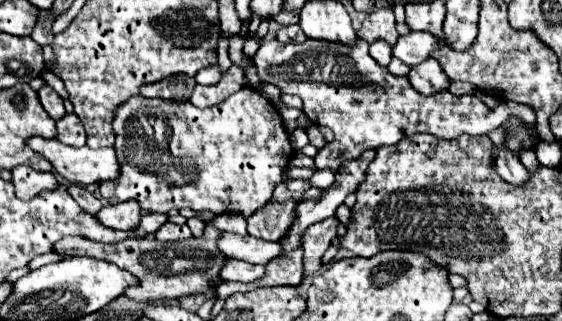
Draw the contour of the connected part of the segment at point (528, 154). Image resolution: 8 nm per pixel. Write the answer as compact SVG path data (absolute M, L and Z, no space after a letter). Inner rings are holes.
M521 147L521 149L519 149L519 159L521 159L521 163L523 163L525 167L529 167L529 169L533 169L533 167L539 165L539 161L537 161L533 149L525 149L525 147Z

